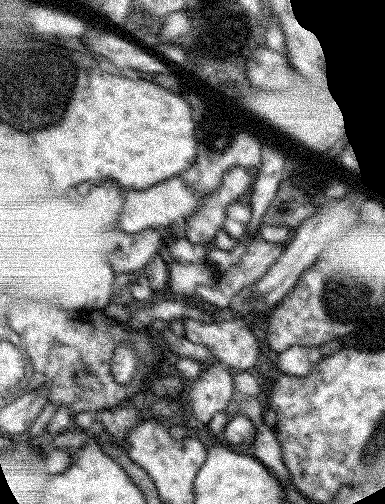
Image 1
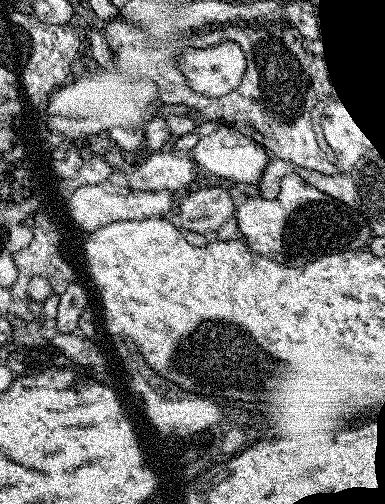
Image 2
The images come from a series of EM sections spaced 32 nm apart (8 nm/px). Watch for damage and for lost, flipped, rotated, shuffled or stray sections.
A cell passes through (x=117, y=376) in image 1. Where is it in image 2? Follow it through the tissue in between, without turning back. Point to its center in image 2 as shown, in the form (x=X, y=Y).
(x=216, y=70)

